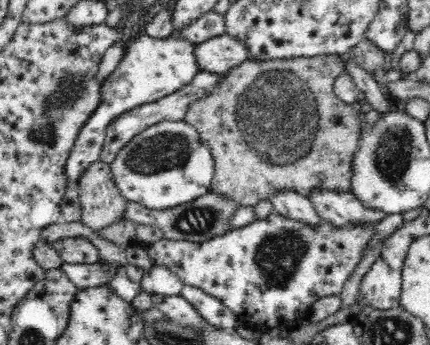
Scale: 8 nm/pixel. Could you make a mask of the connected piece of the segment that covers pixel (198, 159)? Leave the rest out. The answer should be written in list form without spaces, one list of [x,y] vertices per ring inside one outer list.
[[[162,121],[146,128],[118,151],[110,165],[117,189],[127,201],[157,211],[196,200],[211,190],[215,160],[210,147],[191,124]]]

